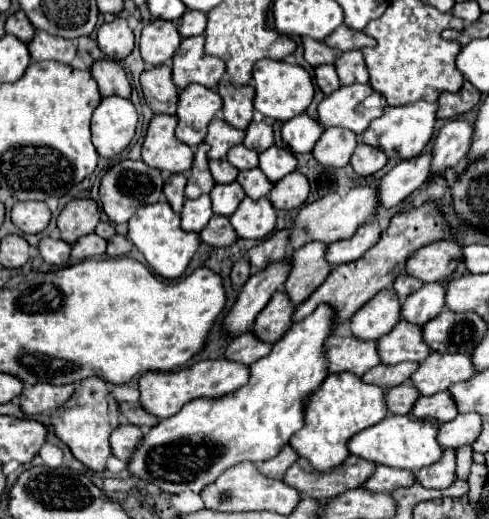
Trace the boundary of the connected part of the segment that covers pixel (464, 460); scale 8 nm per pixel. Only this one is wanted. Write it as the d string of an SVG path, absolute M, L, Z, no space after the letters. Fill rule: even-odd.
M465 445L463 448L457 448L457 478L467 480L471 464L473 464L473 450L470 445Z

